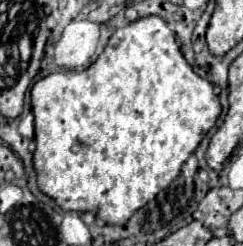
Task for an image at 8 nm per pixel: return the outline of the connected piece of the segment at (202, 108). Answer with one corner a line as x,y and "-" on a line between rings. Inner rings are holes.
144,16
134,22
130,22
124,28
118,28
110,40
104,52
96,58
96,62
86,70
64,70
56,74
48,74
46,78
38,80
31,89
32,114
36,124
36,150
34,150
34,168
38,174
38,188
56,200
56,204
66,212
92,212
98,218
102,218
106,224
126,224
130,216
146,206
148,202
155,200
157,194
168,188
180,174
182,164
188,160
188,156
198,148
200,140
206,136
206,132
216,124
222,106
218,96
214,94
214,88
208,80
200,78
192,66
186,62
186,58
180,52
180,46
176,42
176,34
168,28
168,24
160,16

